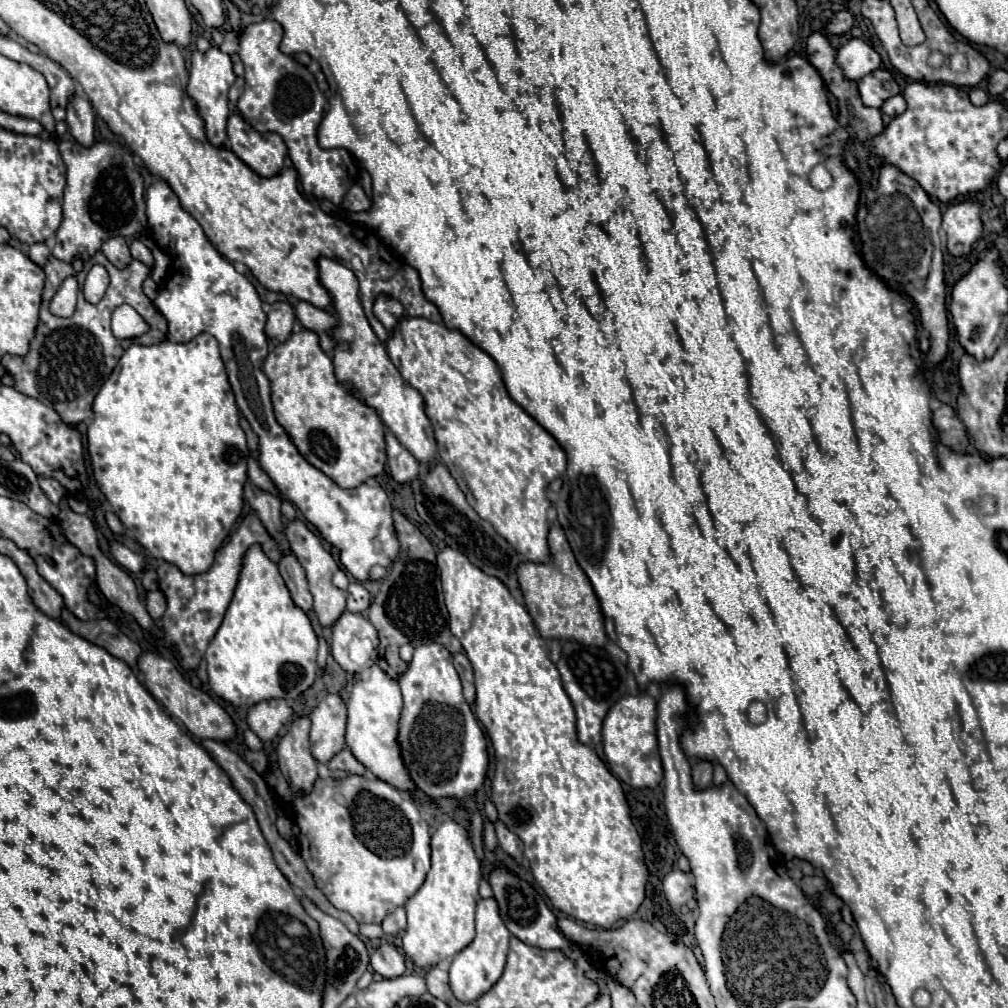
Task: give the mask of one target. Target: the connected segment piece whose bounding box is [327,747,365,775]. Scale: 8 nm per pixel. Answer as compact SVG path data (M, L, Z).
M345 747L343 751L339 751L329 763L327 763L329 769L343 769L343 771L349 771L349 773L359 773L363 775L365 773L365 767L353 757L353 753L349 751L349 747Z

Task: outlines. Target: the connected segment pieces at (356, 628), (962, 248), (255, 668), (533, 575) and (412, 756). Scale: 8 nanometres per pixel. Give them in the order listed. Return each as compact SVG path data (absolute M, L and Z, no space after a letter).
M345 611L333 625L331 655L347 673L361 673L377 661L377 631L359 613Z
M977 199L951 205L943 213L943 229L947 233L947 249L951 255L967 255L971 245L981 237L981 203Z
M259 545L249 547L243 559L237 591L227 607L225 619L205 651L206 670L210 691L233 705L255 705L265 699L285 699L293 703L305 689L311 687L317 673L317 635L309 617L291 601L291 595L279 575L279 569L263 553Z
M551 525L547 543L551 551L551 561L547 563L523 561L517 565L519 589L523 593L527 611L537 623L537 629L543 639L551 639L551 637L571 639L571 641L579 641L585 645L603 647L607 641L607 635L603 627L603 615L599 609L599 601L591 589L589 579L579 569L563 531L557 525Z
M441 643L415 647L413 661L399 677L399 687L405 707L397 741L415 785L431 799L475 793L483 785L489 765L487 741L469 703L463 699L453 655Z

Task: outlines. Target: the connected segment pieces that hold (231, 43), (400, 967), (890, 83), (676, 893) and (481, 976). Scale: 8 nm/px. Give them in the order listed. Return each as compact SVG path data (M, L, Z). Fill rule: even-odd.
M227 31L225 33L225 41L223 41L223 45L219 47L223 53L227 53L227 55L233 55L233 53L237 53L239 51L239 41L237 41L237 33L235 31Z
M381 939L379 947L371 955L371 967L377 975L393 979L405 973L405 957L399 953L399 949L393 943Z
M877 69L865 75L863 79L859 79L857 83L859 83L859 93L861 93L863 103L875 109L879 109L889 97L899 93L899 85L895 83L893 75L885 69Z
M681 869L671 871L663 881L663 891L665 891L669 905L673 909L679 909L681 905L685 905L695 895L691 873L683 873Z
M479 899L477 903L477 915L475 915L477 935L475 939L453 957L453 963L449 967L449 985L453 995L461 1003L475 1003L481 995L485 995L501 977L505 967L505 957L509 951L509 937L511 933L503 925L499 917L499 909L495 899Z

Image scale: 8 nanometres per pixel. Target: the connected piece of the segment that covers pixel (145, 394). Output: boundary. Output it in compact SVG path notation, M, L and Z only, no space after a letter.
M201 333L189 343L171 343L171 341L161 341L157 345L131 345L119 359L117 367L109 375L109 379L103 383L99 389L95 403L93 403L93 421L87 429L87 453L91 459L91 471L97 487L105 495L105 501L111 505L113 513L121 519L123 525L133 529L135 539L155 557L155 559L165 559L169 563L175 563L185 575L199 575L209 571L213 565L213 557L217 547L227 539L227 535L233 529L233 523L241 515L243 509L243 483L247 479L247 441L245 433L239 427L239 411L235 405L235 395L233 389L227 381L225 365L219 355L219 343L213 335Z

